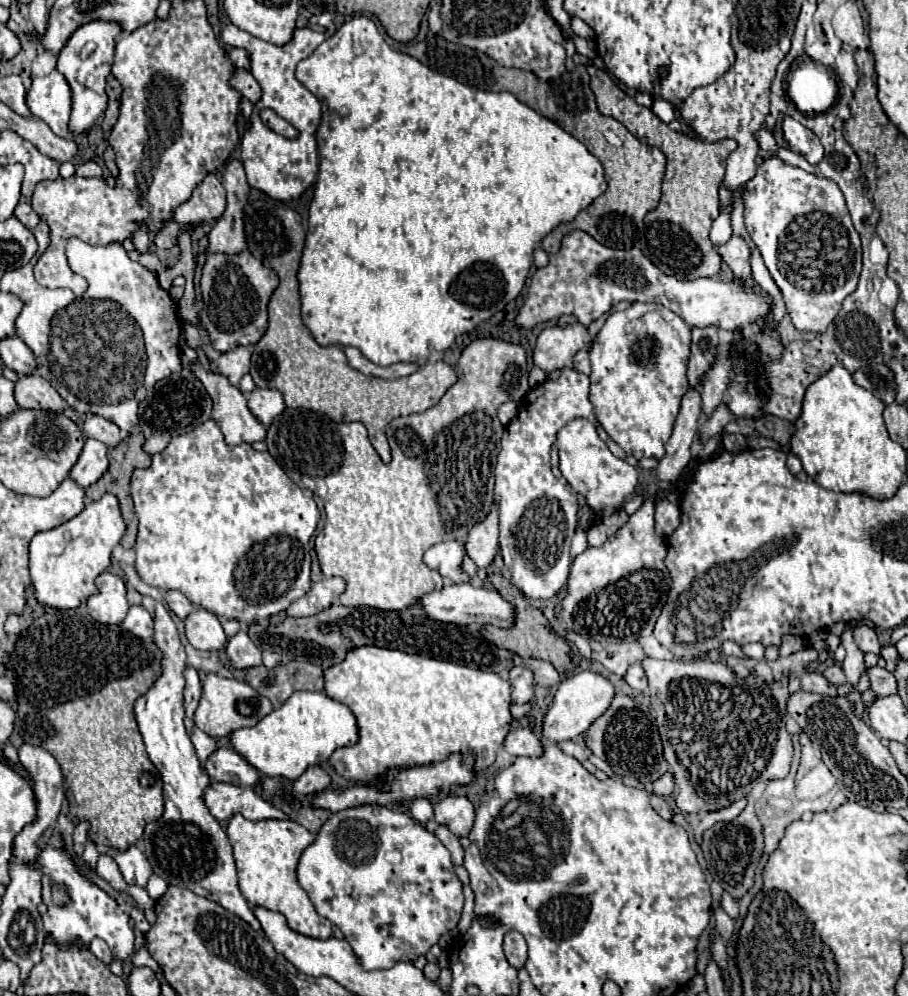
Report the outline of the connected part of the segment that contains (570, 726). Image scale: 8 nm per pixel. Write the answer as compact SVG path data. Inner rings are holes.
M585 670L585 672L569 676L567 680L559 684L553 704L543 720L543 738L557 744L557 742L573 740L581 736L609 708L613 698L615 698L615 686L603 674Z

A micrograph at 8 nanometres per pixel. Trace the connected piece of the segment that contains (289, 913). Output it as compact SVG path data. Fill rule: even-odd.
M235 814L227 826L227 838L235 854L239 890L251 906L261 906L271 912L285 916L291 930L305 934L309 938L327 940L331 938L333 924L319 916L305 894L297 884L297 862L303 850L313 844L313 836L307 828L293 820L245 820L241 814Z

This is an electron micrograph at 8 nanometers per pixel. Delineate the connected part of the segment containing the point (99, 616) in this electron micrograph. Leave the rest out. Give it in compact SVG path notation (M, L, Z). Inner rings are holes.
M103 572L97 576L95 584L99 594L87 600L91 618L107 626L121 624L129 610L129 602L125 598L125 582L111 572Z

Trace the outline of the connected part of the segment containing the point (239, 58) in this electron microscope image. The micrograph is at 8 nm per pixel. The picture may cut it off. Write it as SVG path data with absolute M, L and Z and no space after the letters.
M235 48L235 50L231 50L231 60L233 60L233 64L237 66L237 68L241 68L241 70L247 70L249 72L249 68L251 68L251 60L249 60L249 52L245 52L243 48Z

